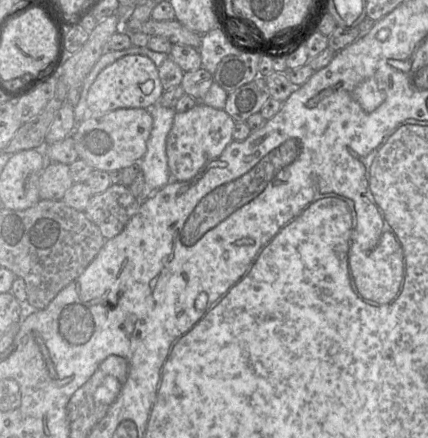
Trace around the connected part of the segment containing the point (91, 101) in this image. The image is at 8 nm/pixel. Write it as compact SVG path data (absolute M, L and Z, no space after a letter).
M126 55L105 67L88 90L87 105L89 114L105 114L122 108L149 109L163 94L158 68L144 55Z

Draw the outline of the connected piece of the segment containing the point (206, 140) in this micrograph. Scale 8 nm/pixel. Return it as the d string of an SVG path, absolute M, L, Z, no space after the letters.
M198 102L188 111L176 112L166 139L166 154L171 180L190 180L206 164L218 158L233 140L235 123L224 109L216 109Z

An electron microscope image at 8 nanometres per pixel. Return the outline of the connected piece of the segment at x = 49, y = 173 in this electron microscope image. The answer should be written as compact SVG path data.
M48 162L39 178L39 197L41 200L61 200L73 184L69 165Z

